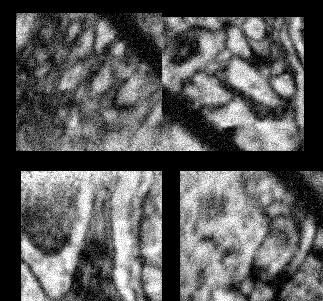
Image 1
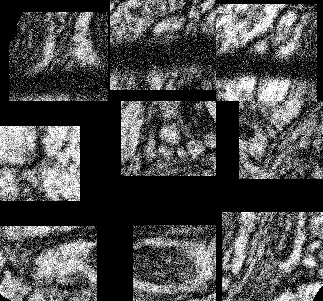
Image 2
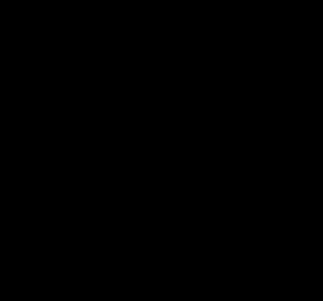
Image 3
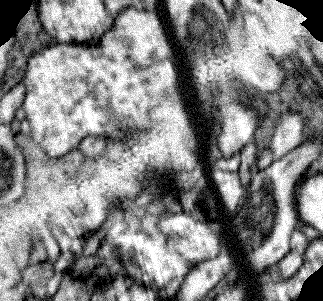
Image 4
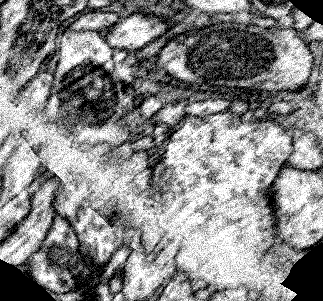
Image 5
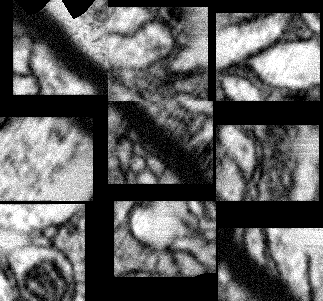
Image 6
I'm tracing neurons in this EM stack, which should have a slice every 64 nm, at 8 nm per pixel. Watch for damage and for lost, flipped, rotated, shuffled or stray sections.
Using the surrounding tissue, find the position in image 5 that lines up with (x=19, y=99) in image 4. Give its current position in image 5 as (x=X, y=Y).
(x=233, y=288)

